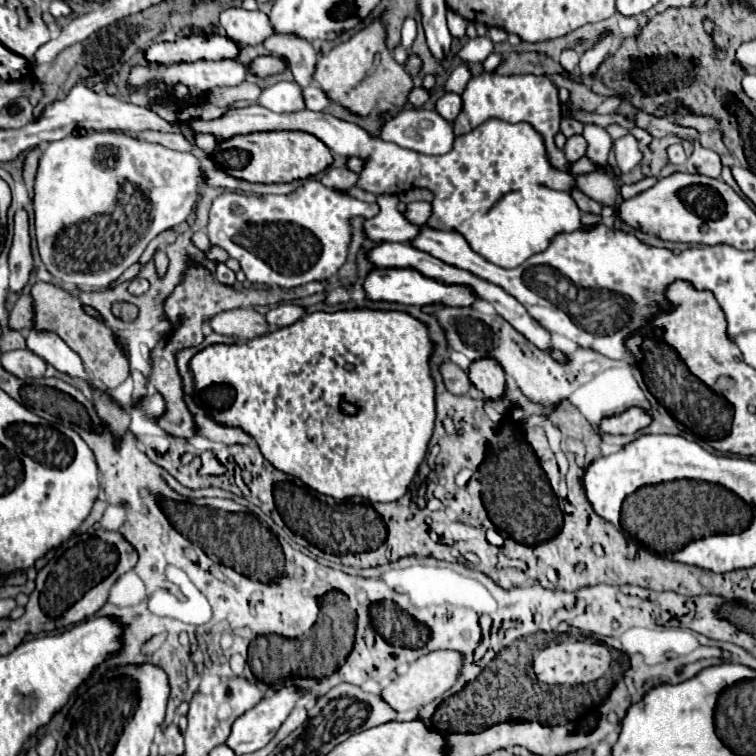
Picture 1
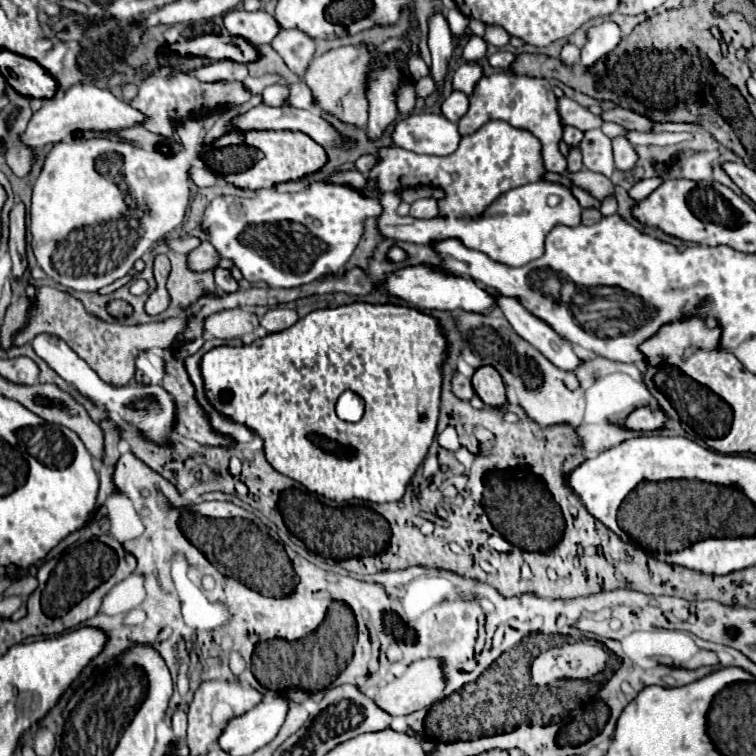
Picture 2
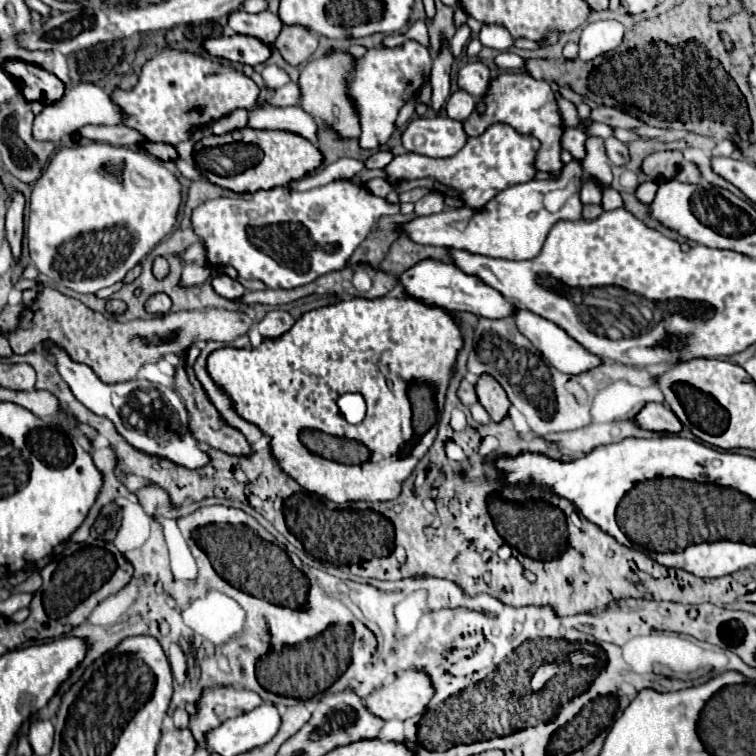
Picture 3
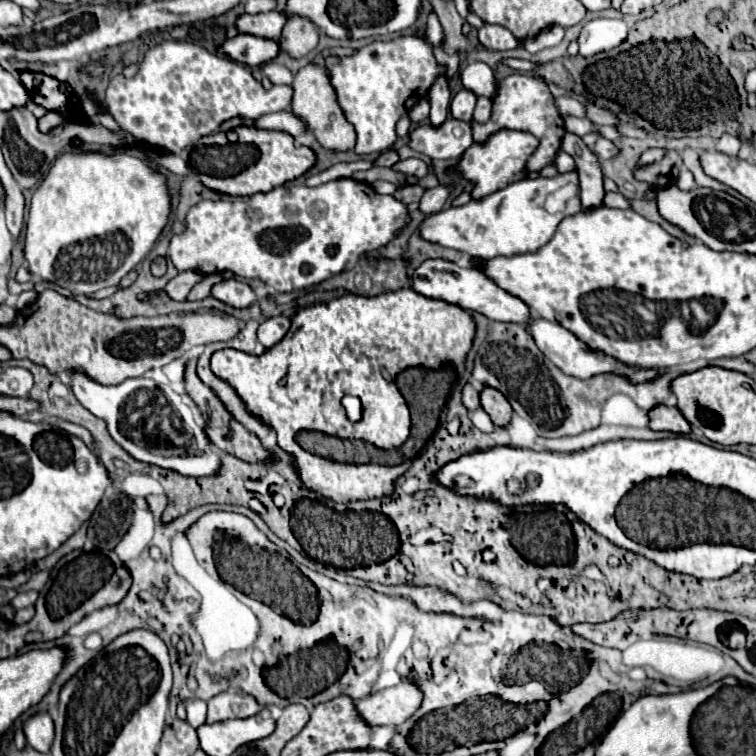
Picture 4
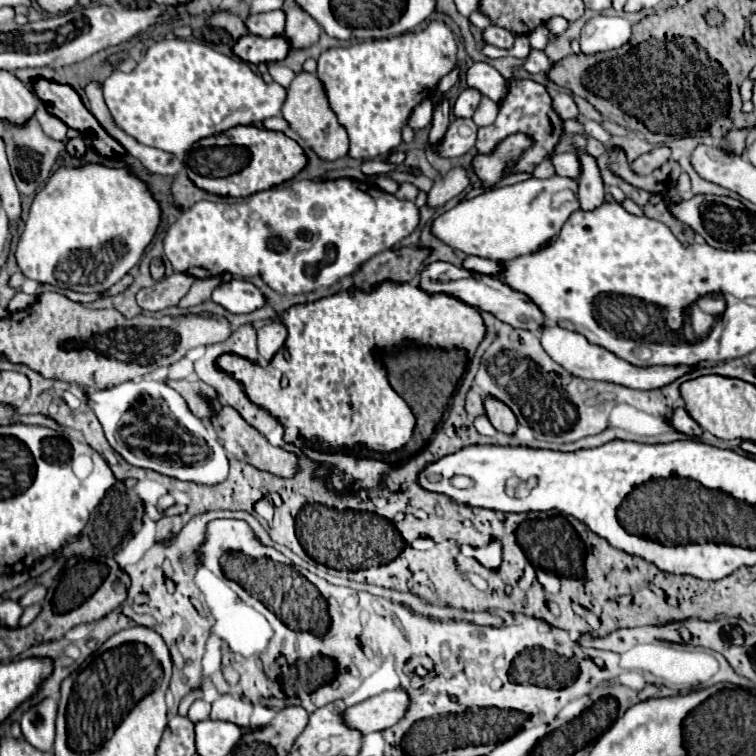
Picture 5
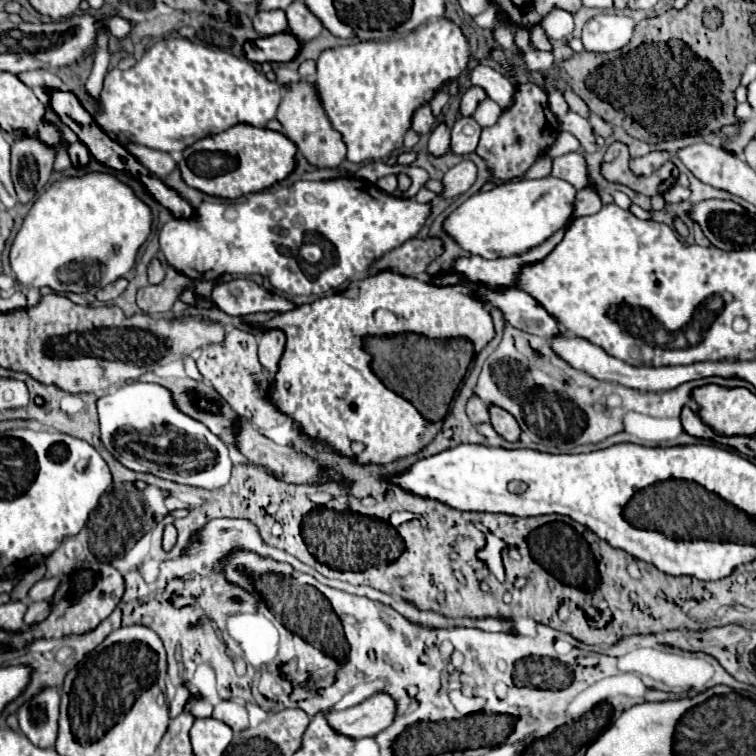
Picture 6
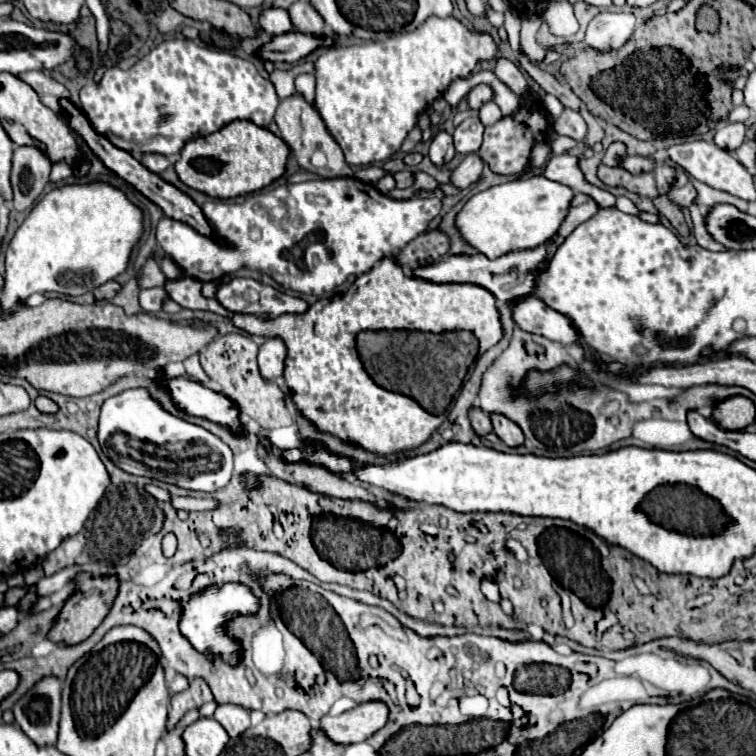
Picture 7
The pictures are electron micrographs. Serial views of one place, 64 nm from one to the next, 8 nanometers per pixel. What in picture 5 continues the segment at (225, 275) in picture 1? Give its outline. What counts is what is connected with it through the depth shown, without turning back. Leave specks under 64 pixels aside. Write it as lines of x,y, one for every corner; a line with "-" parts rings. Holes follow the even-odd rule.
230,280
214,288
212,302
220,304
232,314
248,314
266,306
264,294
248,280

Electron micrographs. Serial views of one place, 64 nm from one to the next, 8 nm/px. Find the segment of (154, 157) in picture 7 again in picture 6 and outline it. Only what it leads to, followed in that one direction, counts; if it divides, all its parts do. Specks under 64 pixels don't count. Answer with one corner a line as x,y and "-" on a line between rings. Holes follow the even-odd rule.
128,144
126,150
140,164
144,164
152,174
156,174
158,178
164,178
166,174
170,174
176,168
174,160
168,154
160,152
160,150
152,150
152,148
146,148
146,146
136,146
136,144

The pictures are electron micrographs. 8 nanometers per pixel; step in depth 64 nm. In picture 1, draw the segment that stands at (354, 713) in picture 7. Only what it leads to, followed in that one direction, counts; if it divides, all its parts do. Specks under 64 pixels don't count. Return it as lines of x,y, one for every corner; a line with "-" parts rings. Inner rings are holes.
430,652
426,656
420,656
416,662
410,664
408,672
400,678
396,678
392,684
388,684
386,688
382,688
380,698
384,698
384,702
388,702
388,706
392,706
392,710
396,712
408,712
408,710
418,710
426,704
430,704
436,698
442,698
446,690
450,690
450,686
456,682
458,678
458,670
460,670
460,654
458,652

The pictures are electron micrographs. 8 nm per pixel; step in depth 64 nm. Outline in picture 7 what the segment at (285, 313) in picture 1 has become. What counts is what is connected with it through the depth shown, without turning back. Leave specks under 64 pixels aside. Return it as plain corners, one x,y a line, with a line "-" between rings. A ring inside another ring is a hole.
268,338
258,352
258,368
264,380
280,378
284,374
286,346
280,338

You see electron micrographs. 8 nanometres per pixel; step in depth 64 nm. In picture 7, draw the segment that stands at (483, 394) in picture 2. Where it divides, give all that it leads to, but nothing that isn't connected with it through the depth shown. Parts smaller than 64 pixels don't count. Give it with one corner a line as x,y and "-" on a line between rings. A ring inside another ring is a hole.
492,414
492,426
494,426
496,436
498,436
506,446
518,448
518,446
524,444
524,434
522,434
522,430
520,430
514,422
510,422
508,418
498,416
498,414

